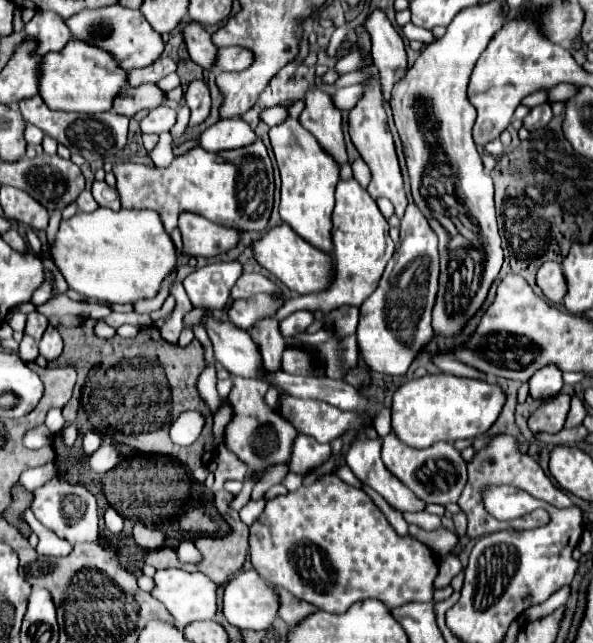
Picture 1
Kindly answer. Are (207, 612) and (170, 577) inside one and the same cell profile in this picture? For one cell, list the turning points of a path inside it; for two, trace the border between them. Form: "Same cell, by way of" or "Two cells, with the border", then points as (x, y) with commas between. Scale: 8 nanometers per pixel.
Same cell, by way of (186, 591)

